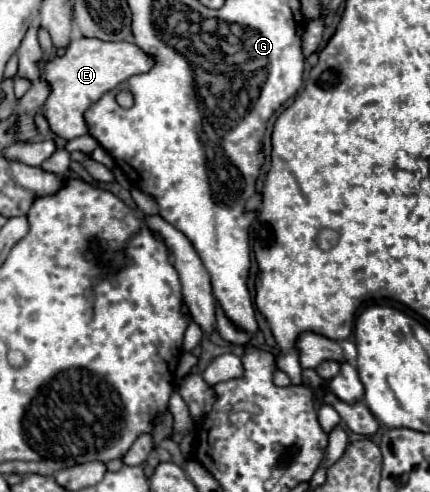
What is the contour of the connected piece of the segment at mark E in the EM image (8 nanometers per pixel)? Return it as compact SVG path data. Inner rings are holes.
M76 39L70 41L66 53L46 65L46 81L52 85L50 99L46 101L44 115L52 127L52 131L64 139L76 139L88 133L88 125L84 121L86 109L96 103L104 93L112 91L122 81L130 79L138 73L148 73L154 67L156 59L144 53L136 43L118 41L106 43L100 39Z

